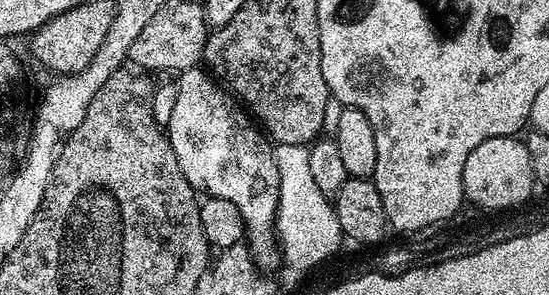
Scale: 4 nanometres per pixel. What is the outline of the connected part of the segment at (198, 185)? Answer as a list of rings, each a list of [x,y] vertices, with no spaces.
[[[203,68],[182,71],[176,85],[176,104],[166,132],[181,172],[195,192],[235,205],[245,225],[244,237],[254,263],[268,269],[278,259],[274,219],[278,208],[279,170],[273,146],[234,96]]]

